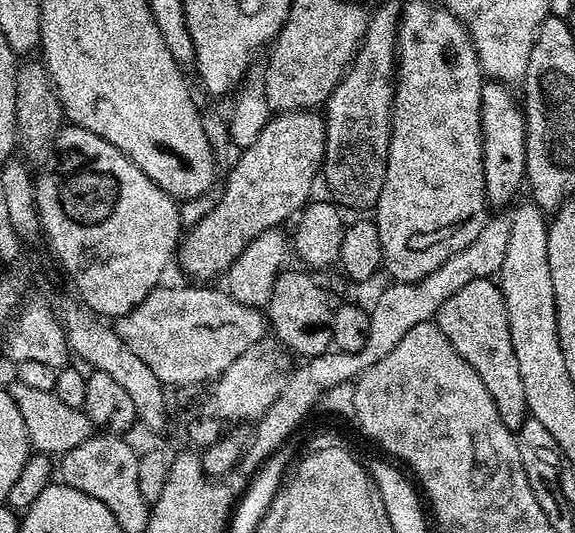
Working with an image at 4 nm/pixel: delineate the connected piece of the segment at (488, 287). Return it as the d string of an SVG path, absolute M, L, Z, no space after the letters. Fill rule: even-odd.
M485 278L472 280L467 287L459 289L451 299L439 307L435 324L447 335L451 347L475 367L475 375L483 379L483 387L491 391L499 419L508 429L520 429L525 418L530 416L523 378L519 375L519 364L511 343L511 327L508 326L507 307L501 286L496 280Z

